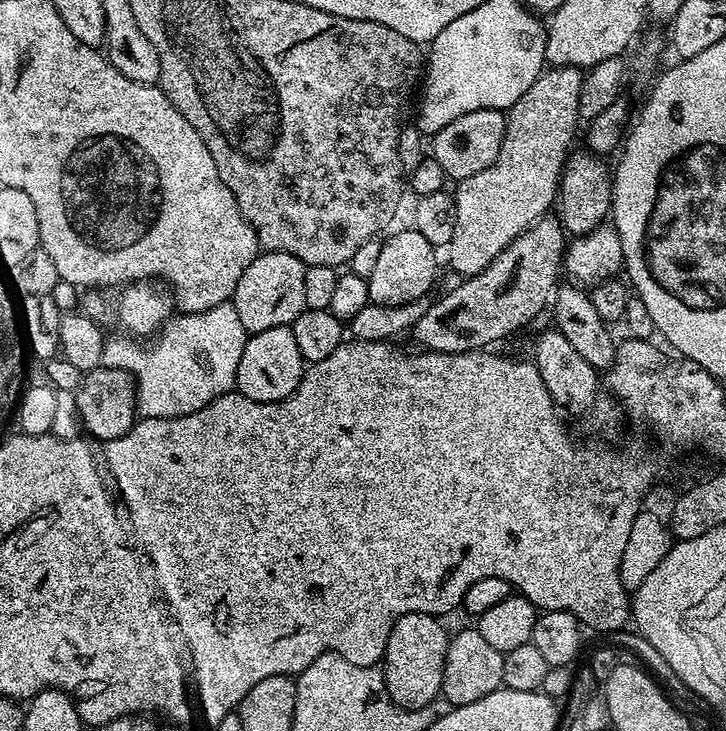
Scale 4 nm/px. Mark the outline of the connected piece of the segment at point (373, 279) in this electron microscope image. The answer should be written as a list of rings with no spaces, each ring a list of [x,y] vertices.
[[[415,230],[396,232],[389,240],[385,239],[378,263],[366,278],[369,301],[382,306],[403,306],[428,296],[436,284],[436,252],[433,244],[426,242]]]

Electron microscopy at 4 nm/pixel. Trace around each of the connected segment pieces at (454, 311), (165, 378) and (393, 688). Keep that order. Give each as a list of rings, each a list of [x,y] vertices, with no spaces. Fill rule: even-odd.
[[[559,219],[537,220],[518,238],[514,238],[514,242],[506,246],[506,250],[502,250],[502,254],[498,254],[498,258],[494,258],[486,270],[461,279],[461,284],[450,289],[441,300],[433,299],[426,314],[411,329],[410,336],[420,343],[417,345],[421,349],[430,352],[474,352],[496,346],[499,340],[514,335],[519,328],[526,327],[543,308],[545,311],[549,307],[561,279],[559,276],[562,276],[565,251],[566,233]]]
[[[230,302],[227,304],[219,304],[218,306],[210,306],[210,310],[205,312],[190,312],[187,314],[175,315],[158,333],[160,341],[157,344],[148,344],[152,342],[141,342],[137,337],[131,334],[119,334],[120,336],[109,335],[104,344],[104,353],[102,354],[102,365],[106,368],[122,368],[127,372],[131,372],[136,378],[138,387],[138,406],[147,418],[178,418],[186,414],[194,414],[198,410],[202,410],[210,402],[217,400],[219,396],[224,396],[228,392],[236,388],[236,375],[238,374],[238,362],[242,362],[242,350],[246,346],[250,333],[242,326],[242,318],[238,316],[238,310]]]
[[[421,612],[400,616],[390,630],[390,642],[384,651],[382,671],[384,685],[390,698],[400,708],[427,709],[441,695],[440,687],[446,666],[446,650],[450,632],[443,628],[441,621]]]

